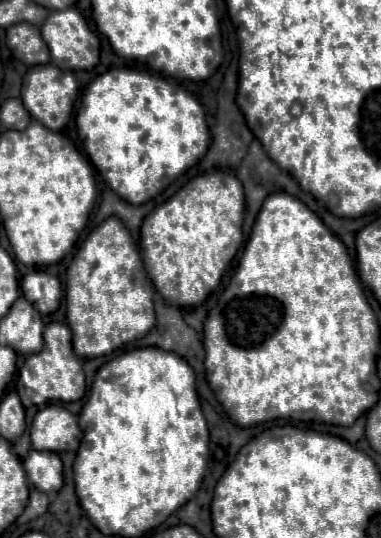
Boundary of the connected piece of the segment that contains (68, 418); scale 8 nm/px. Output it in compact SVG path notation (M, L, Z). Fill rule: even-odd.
M58 404L44 406L32 420L30 440L34 450L76 452L80 438L78 418Z

